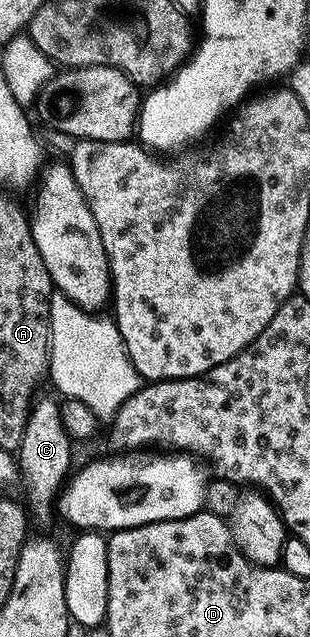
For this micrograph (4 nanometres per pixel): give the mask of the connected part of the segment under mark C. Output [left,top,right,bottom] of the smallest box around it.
[17,397,73,525]

